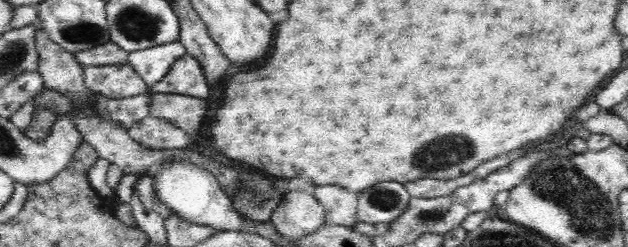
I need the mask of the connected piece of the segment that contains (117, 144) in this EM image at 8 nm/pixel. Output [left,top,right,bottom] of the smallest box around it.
[33,22,238,196]

